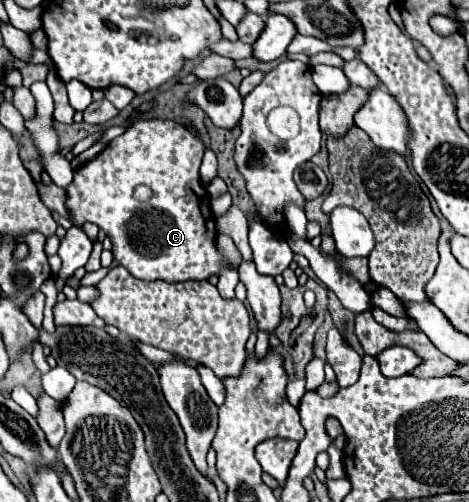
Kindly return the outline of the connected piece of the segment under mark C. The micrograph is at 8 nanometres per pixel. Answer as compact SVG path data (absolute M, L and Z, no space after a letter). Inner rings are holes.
M148 119L132 123L128 131L110 141L100 155L82 163L74 171L74 179L66 187L66 207L72 215L72 225L98 225L112 239L114 259L142 281L202 281L214 275L218 277L226 265L236 269L236 265L216 247L216 219L210 211L210 195L198 175L204 151L204 143L176 121ZM140 183L150 185L152 189L152 197L144 203L136 201L132 195Z

